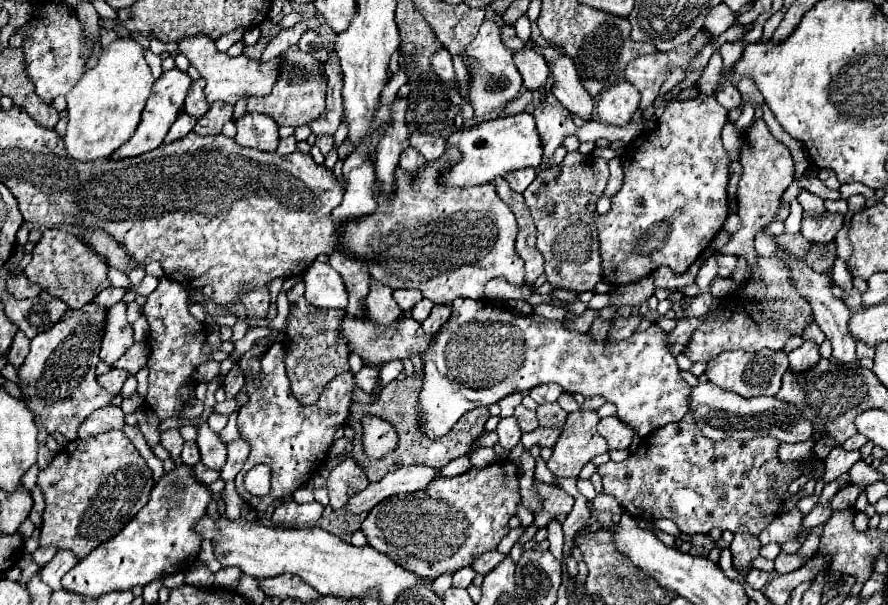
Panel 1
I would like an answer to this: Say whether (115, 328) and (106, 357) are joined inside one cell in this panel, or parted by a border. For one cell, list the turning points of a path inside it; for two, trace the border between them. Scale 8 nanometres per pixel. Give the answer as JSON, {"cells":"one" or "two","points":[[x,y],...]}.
{"cells":"one","points":[[116,344]]}

